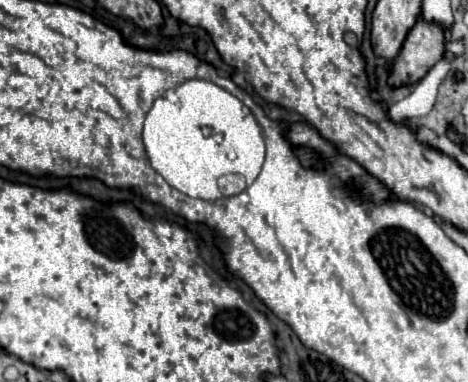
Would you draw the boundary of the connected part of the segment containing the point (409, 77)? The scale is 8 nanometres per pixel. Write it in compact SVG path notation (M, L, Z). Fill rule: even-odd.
M420 19L408 33L402 51L394 61L390 85L410 85L420 81L436 61L444 57L446 29L438 23Z

